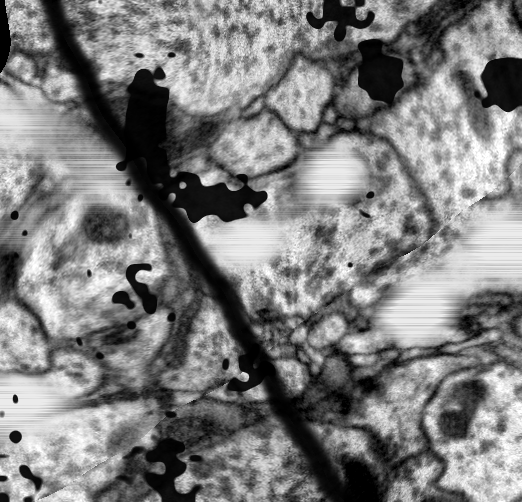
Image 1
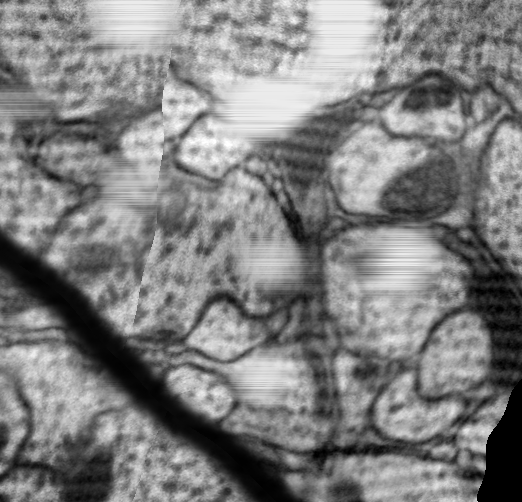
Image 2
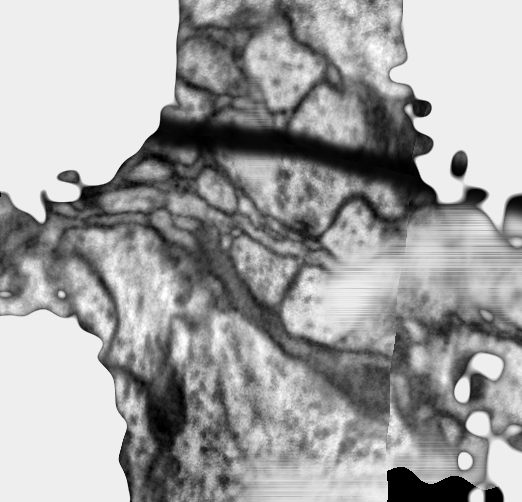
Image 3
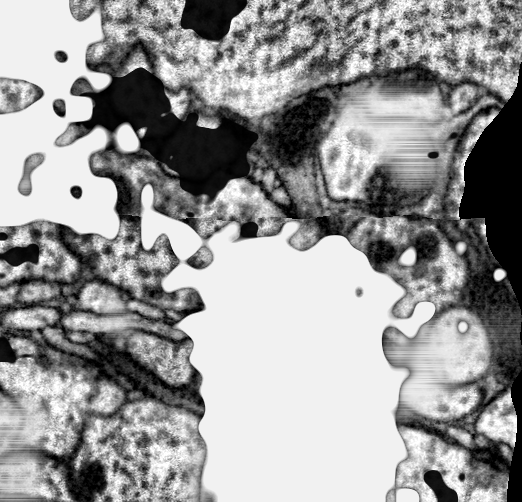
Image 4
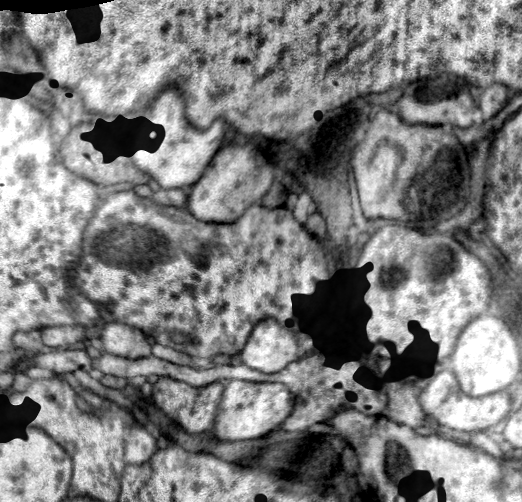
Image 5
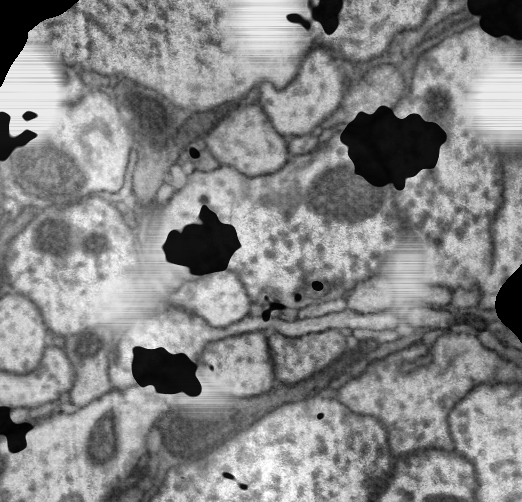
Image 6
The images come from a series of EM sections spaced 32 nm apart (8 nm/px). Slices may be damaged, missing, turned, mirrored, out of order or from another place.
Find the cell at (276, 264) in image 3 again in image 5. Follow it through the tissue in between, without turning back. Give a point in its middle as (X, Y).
(196, 409)

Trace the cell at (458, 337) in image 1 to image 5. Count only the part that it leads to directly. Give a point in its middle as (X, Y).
(61, 362)

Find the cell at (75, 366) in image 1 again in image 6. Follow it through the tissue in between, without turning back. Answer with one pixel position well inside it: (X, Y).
(53, 377)

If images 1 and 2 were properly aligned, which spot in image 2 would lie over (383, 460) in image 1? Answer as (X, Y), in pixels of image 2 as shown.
(70, 459)

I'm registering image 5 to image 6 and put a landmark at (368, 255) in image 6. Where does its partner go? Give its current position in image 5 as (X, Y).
(122, 301)

